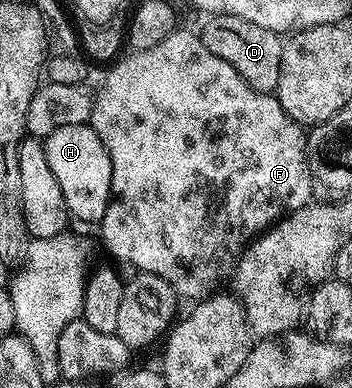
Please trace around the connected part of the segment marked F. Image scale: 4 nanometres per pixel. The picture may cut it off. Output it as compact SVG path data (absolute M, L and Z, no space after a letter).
M182 28L175 29L156 48L136 50L119 57L107 72L102 87L97 87L94 95L94 107L88 125L100 136L104 148L108 148L112 160L112 184L110 185L110 203L104 212L100 229L102 238L106 241L106 250L114 258L135 266L135 271L144 274L155 274L174 289L179 299L201 300L223 289L222 281L233 275L238 268L238 259L242 257L246 247L259 234L270 229L279 218L309 206L315 197L316 183L310 173L310 165L306 159L306 134L288 112L279 104L273 93L264 90L254 90L228 64L228 60L220 60L220 56L212 56L208 48L204 48L201 37L197 33L189 34Z

